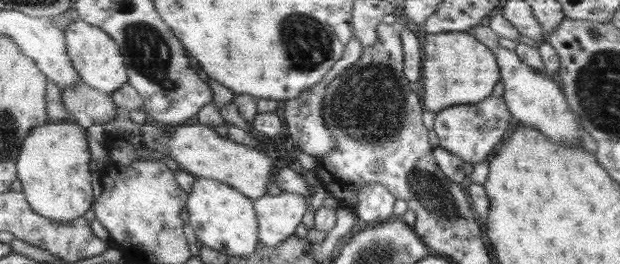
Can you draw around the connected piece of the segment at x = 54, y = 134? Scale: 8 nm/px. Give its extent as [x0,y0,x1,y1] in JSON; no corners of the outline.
[17,121,95,221]

